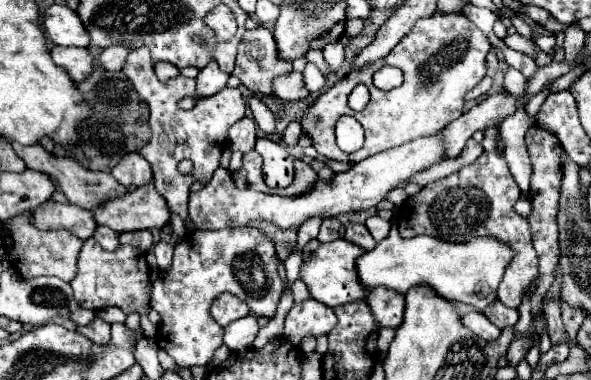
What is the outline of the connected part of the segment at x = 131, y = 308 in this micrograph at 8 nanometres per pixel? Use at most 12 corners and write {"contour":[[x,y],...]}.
{"contour":[[86,240],[70,282],[88,310],[118,306],[148,320],[146,254],[134,246],[108,252]]}

